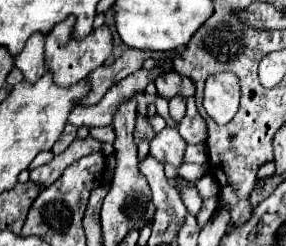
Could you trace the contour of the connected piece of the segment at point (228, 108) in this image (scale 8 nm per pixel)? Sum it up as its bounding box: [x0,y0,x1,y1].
[204,73,240,123]

